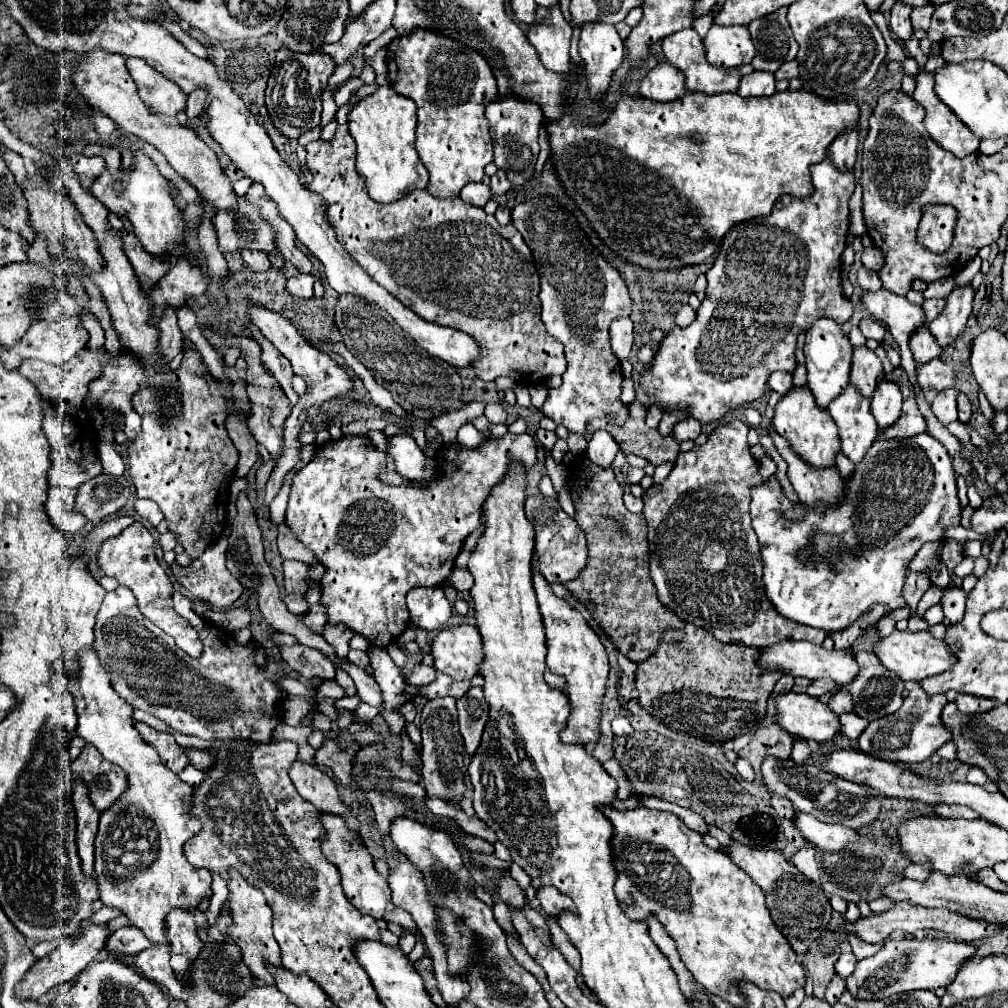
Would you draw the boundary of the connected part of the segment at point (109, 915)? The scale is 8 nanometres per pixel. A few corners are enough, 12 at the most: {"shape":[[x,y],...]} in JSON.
{"shape":[[102,907],[94,913],[90,921],[82,923],[82,929],[92,923],[108,923],[110,919],[120,917],[122,911],[112,907]]}

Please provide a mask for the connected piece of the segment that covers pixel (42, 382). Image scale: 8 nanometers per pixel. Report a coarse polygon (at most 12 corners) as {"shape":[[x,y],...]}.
{"shape":[[82,349],[64,367],[28,359],[20,373],[44,397],[80,405],[110,361]]}

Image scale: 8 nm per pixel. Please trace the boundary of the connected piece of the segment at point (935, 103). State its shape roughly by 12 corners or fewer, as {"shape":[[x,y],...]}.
{"shape":[[920,71],[912,95],[930,137],[956,157],[978,139],[934,93],[934,75]]}

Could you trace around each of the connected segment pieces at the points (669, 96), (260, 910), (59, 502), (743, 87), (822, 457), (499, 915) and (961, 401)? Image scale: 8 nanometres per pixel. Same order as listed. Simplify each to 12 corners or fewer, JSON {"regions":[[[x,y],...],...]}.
{"regions":[[[658,63],[640,83],[638,95],[674,101],[684,79],[670,63]],[[234,867],[228,875],[230,941],[264,985],[282,967],[264,893]],[[50,487],[46,511],[64,533],[88,523],[74,511],[76,489]],[[766,71],[744,75],[740,97],[774,95],[774,75]],[[808,387],[776,405],[774,429],[814,469],[836,465],[840,439]],[[496,897],[494,917],[504,931],[516,931],[510,923],[510,907],[506,903],[498,901]],[[964,393],[958,395],[958,421],[972,417],[972,405]]]}

